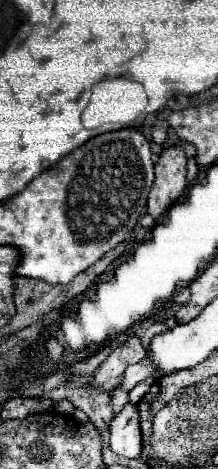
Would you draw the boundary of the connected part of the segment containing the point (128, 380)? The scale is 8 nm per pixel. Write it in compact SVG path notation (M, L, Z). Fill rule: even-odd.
M141 360L139 364L133 364L133 366L129 366L129 368L125 370L125 378L123 378L121 388L133 390L139 382L143 382L143 380L149 378L149 376L151 376L151 362Z

